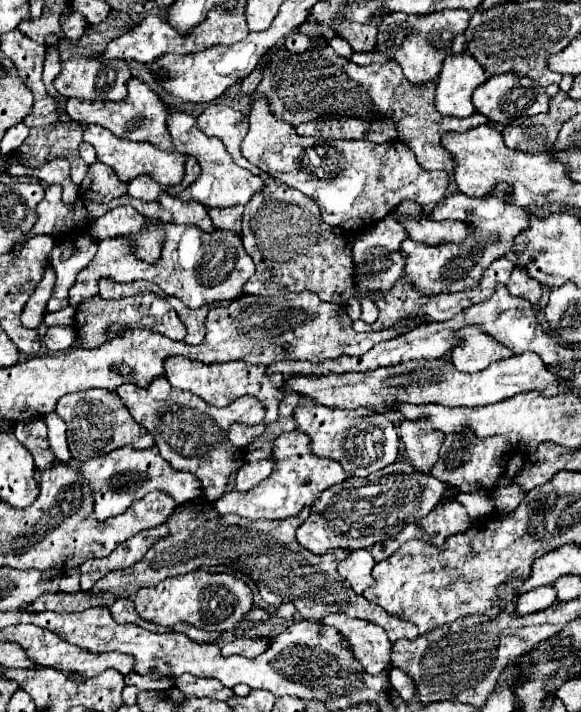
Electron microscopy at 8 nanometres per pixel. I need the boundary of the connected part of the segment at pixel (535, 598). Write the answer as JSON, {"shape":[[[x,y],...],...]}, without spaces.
{"shape":[[[554,586],[534,588],[530,592],[520,594],[520,600],[516,602],[516,612],[518,612],[518,616],[530,614],[530,612],[540,612],[542,608],[550,608],[554,602],[556,602]]]}

